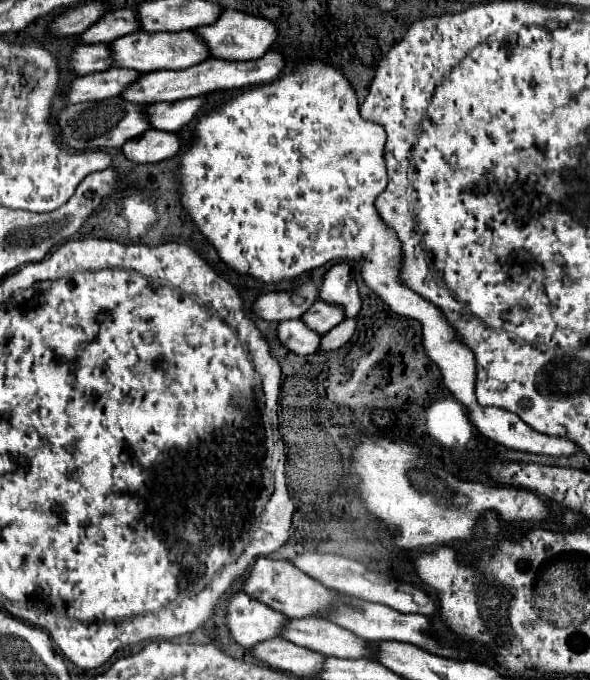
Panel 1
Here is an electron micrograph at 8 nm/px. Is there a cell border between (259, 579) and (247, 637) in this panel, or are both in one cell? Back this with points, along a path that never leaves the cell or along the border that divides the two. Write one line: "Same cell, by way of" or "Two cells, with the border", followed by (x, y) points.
Two cells, with the border (240, 590), (251, 599), (260, 601), (271, 609), (282, 613), (287, 619)

